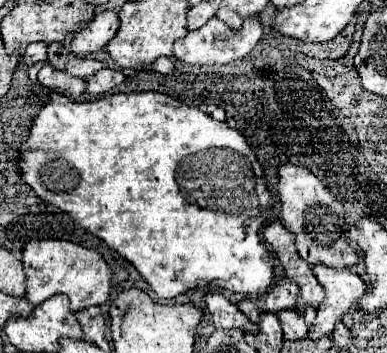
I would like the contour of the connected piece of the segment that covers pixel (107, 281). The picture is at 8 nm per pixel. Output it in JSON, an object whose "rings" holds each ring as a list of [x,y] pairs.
{"rings":[[[29,240],[23,250],[27,274],[27,300],[35,306],[55,294],[65,294],[71,300],[71,310],[79,312],[89,306],[105,304],[111,286],[111,268],[103,256],[91,248],[65,240]]]}

